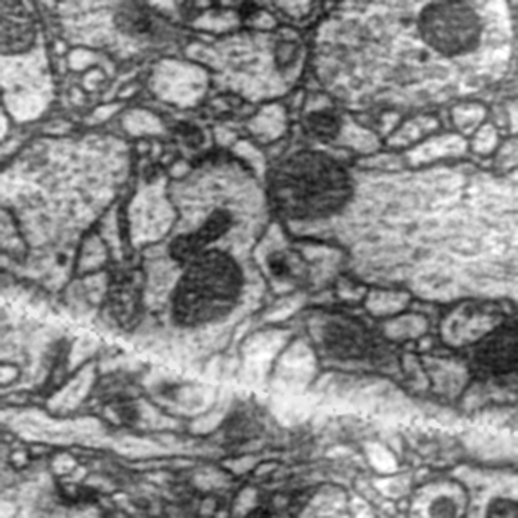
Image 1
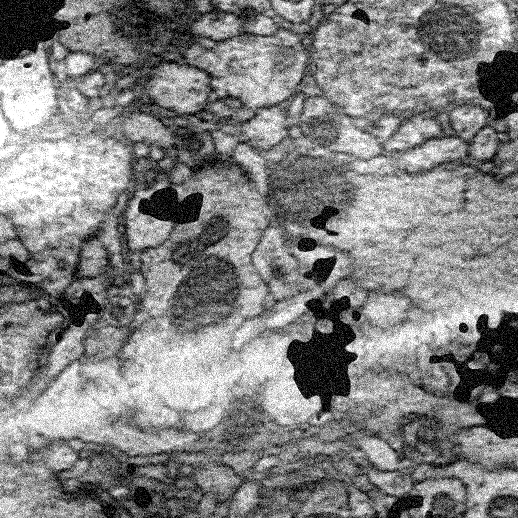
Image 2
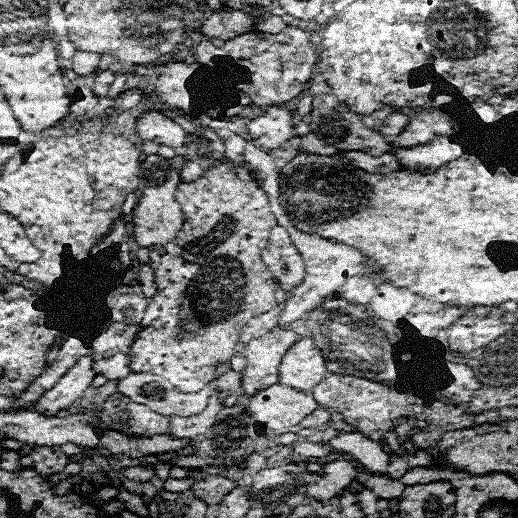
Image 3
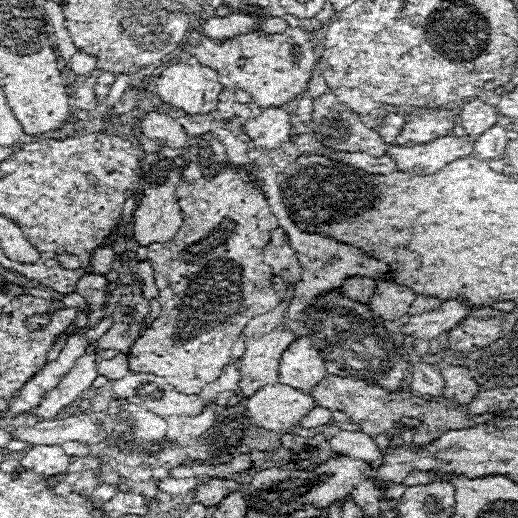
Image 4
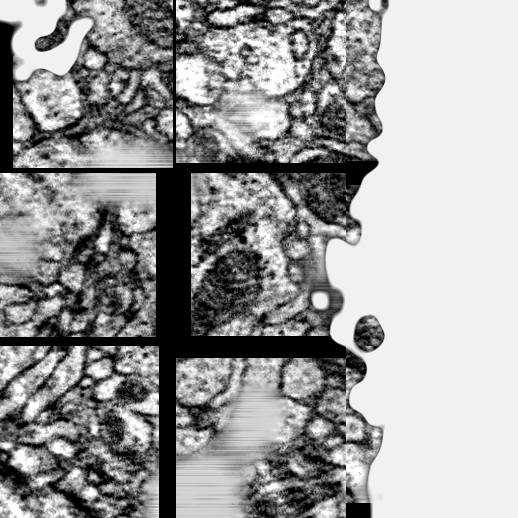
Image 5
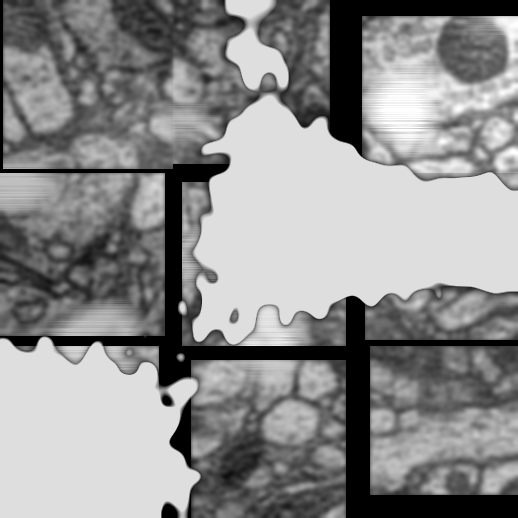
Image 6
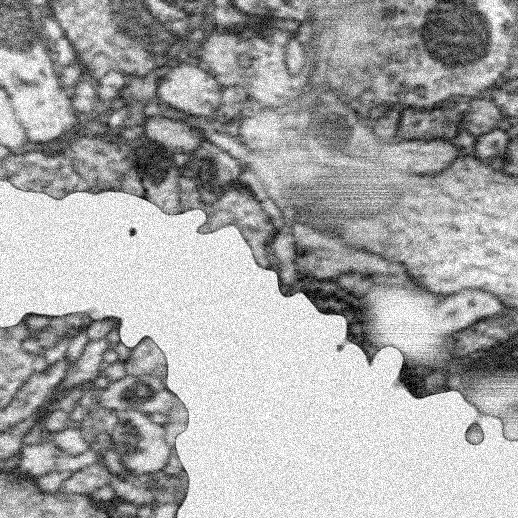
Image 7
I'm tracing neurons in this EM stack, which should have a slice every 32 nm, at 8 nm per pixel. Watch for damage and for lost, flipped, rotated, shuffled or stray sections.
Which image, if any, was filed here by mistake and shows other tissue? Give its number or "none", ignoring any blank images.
none

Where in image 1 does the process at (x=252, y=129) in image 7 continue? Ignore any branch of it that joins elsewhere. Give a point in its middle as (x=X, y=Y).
(x=271, y=124)

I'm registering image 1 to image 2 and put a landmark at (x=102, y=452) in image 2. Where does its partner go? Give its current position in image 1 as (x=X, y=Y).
(x=102, y=457)

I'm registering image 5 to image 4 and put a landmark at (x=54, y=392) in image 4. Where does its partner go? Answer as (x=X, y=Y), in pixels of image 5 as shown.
(x=40, y=392)

